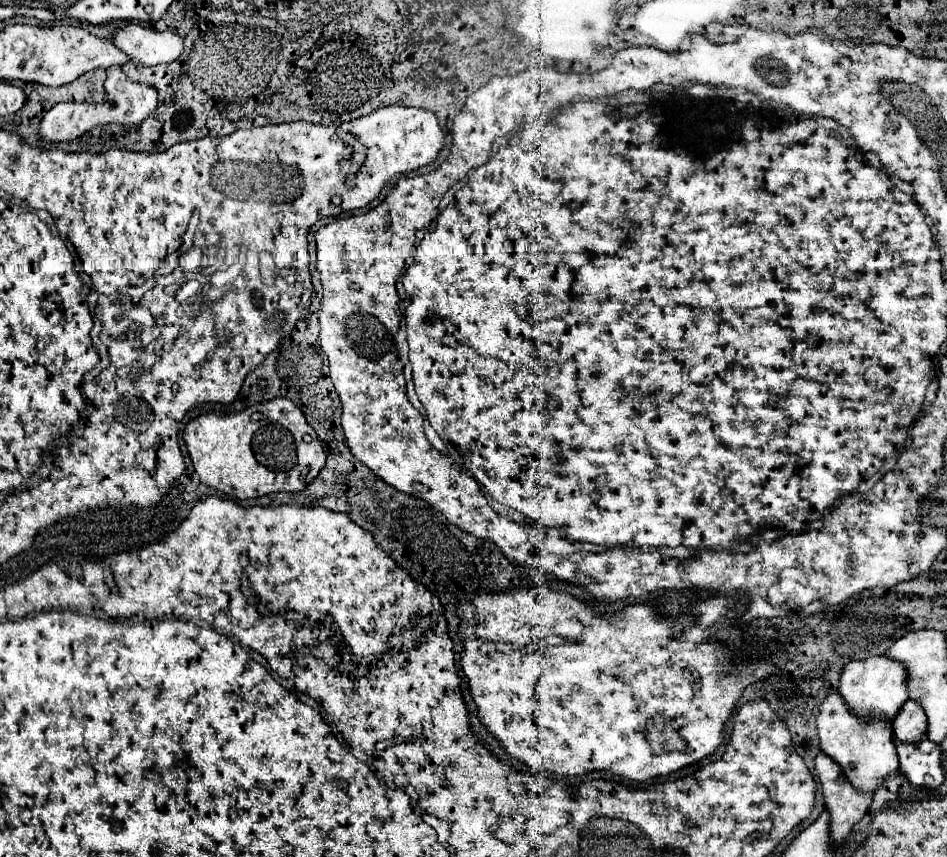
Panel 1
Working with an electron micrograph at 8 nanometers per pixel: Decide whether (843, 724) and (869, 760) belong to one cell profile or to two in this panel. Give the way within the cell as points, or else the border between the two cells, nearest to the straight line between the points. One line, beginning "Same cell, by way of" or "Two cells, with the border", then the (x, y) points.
Same cell, by way of (855, 741)

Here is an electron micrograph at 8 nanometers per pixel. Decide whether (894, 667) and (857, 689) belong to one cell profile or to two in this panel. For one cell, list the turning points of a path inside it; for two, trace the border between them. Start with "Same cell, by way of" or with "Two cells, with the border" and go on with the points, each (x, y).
Same cell, by way of (875, 678)

